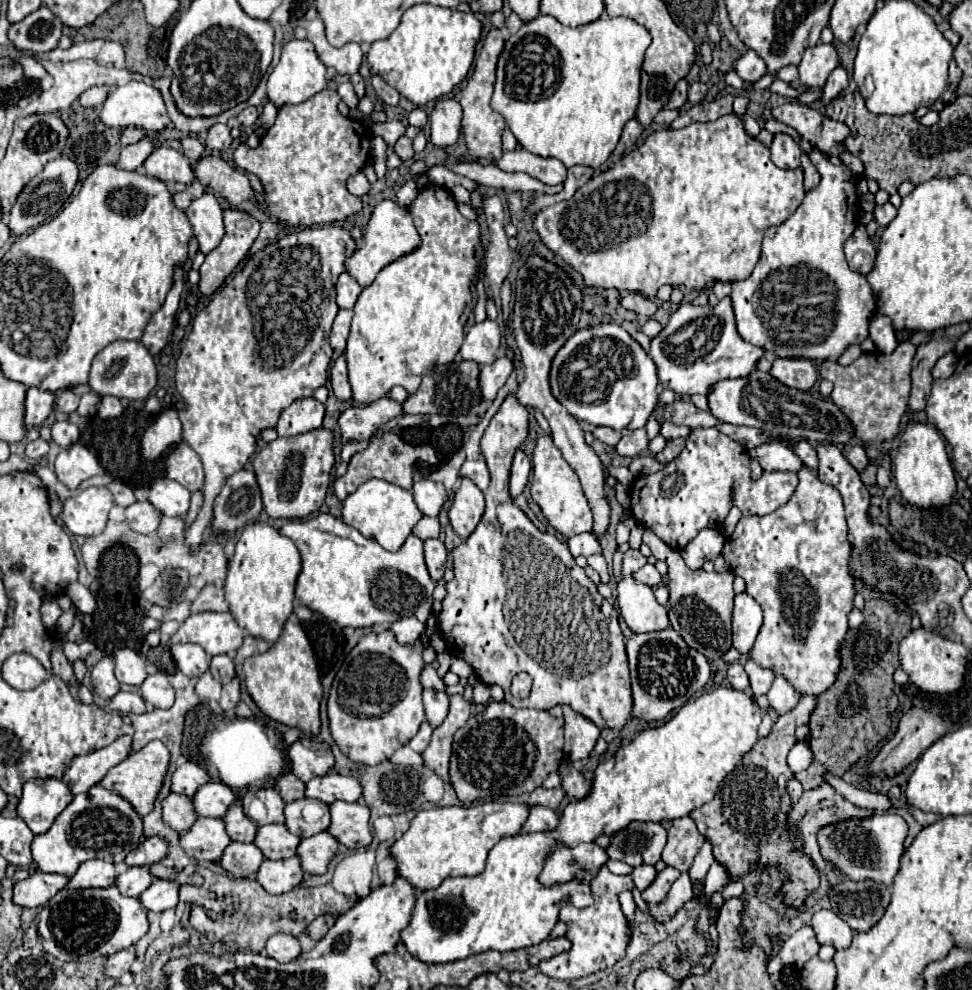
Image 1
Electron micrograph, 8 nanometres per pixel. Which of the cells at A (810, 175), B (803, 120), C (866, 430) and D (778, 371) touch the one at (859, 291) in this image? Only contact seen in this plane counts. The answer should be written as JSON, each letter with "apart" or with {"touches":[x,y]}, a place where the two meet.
{"A":{"touches":[816,170]},"B":{"touches":[821,151]},"C":{"touches":[828,359]},"D":{"touches":[799,357]}}

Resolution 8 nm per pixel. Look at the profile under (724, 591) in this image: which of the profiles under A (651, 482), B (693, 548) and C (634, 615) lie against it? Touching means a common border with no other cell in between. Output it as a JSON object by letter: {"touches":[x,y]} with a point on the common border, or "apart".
{"A":{"touches":[661,540]},"B":{"touches":[687,565]},"C":{"touches":[668,616]}}

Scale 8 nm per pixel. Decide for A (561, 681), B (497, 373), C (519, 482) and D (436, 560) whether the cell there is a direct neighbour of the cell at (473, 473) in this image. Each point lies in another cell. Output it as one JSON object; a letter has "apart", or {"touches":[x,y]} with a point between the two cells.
{"A":{"touches":[488,472]},"B":"apart","C":"apart","D":"apart"}

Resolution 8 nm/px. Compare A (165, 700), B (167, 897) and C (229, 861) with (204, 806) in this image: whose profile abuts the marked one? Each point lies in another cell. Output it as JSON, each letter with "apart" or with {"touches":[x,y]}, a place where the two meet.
{"A":"apart","B":"apart","C":"apart"}

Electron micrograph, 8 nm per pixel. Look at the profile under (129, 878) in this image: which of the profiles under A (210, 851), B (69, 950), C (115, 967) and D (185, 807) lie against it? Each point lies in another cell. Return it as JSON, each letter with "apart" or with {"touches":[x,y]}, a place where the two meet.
{"A":"apart","B":{"touches":[123,894]},"C":"apart","D":"apart"}

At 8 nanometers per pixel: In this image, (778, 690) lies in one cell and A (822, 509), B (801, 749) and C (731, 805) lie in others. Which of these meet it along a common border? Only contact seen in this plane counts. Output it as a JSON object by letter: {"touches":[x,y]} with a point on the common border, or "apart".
{"A":{"touches":[789,683]},"B":"apart","C":{"touches":[791,708]}}

